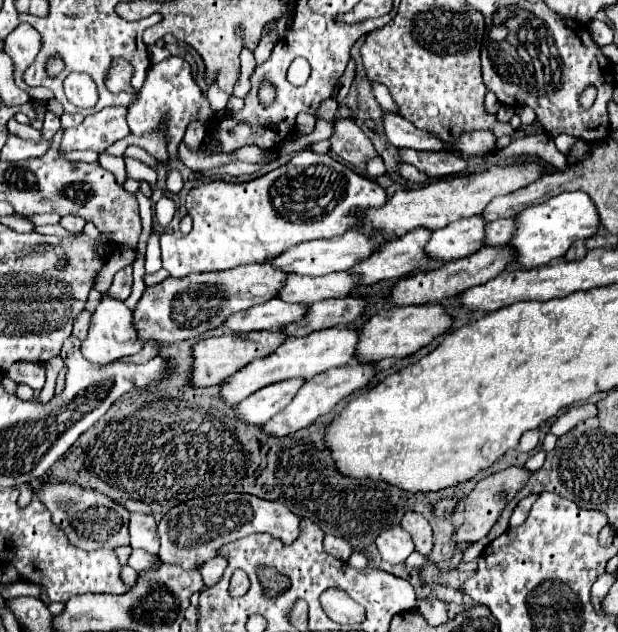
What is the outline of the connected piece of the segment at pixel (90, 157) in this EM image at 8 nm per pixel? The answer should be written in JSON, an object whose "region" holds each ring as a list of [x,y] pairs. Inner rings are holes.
{"region":[[[88,150],[88,152],[66,152],[62,156],[68,160],[84,160],[84,162],[98,162],[98,158],[100,158],[100,154],[92,152],[92,150]]]}

